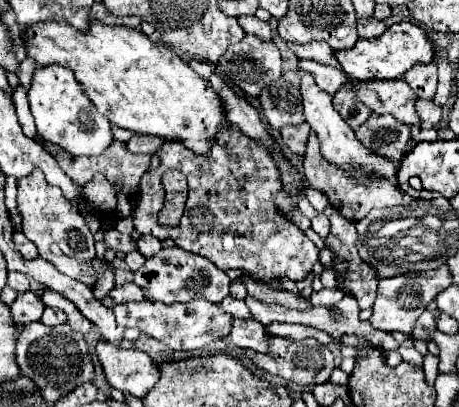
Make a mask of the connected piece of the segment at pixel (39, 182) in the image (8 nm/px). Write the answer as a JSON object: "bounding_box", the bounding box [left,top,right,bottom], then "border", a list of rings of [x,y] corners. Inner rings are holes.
{"bounding_box":[17,172,97,290],"border":[[[33,172],[29,180],[19,180],[19,194],[17,194],[17,206],[23,216],[23,234],[39,248],[39,254],[43,260],[51,262],[61,274],[87,284],[91,290],[95,290],[97,276],[91,270],[91,260],[95,260],[95,240],[93,234],[83,218],[83,214],[73,208],[61,188],[53,188],[45,184],[45,176],[41,172]]]}

